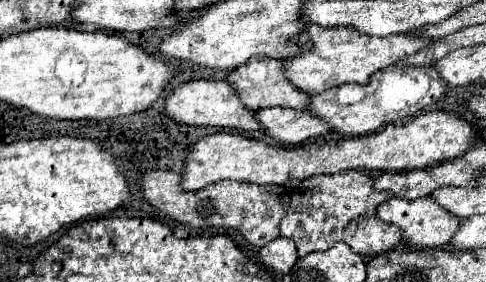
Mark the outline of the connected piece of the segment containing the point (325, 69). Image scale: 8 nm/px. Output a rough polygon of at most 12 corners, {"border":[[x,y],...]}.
{"border":[[308,24],[282,62],[314,96],[356,82],[432,40],[388,38]]}

